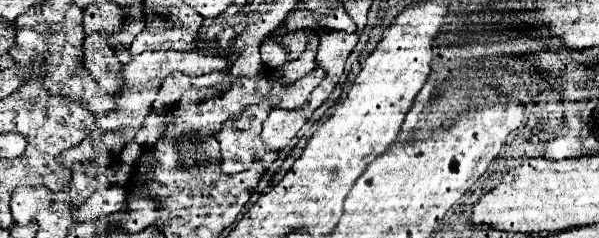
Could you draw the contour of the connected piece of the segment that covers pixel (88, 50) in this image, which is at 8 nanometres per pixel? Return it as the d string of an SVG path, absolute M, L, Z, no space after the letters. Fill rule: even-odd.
M92 33L84 39L84 67L102 91L116 95L122 89L122 75L118 73L124 65L116 59L116 53L106 43L104 35Z

